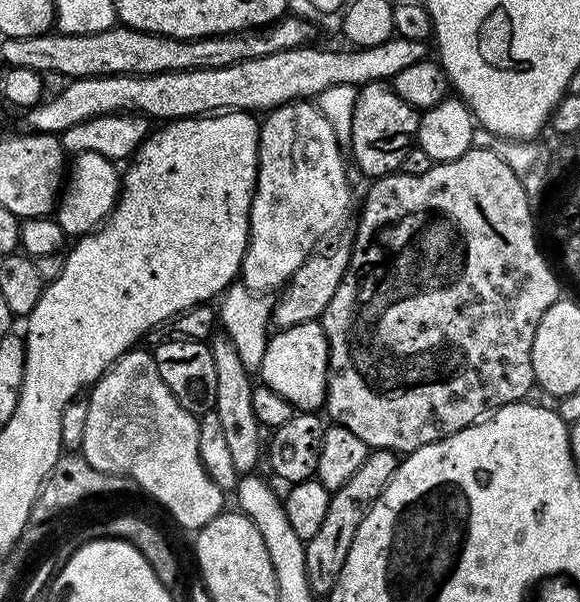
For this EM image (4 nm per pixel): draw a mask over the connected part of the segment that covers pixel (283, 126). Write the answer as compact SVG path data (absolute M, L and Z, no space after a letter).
M308 100L287 102L267 111L263 118L259 123L260 165L256 168L256 191L250 208L248 247L239 273L243 285L257 292L283 287L304 261L314 254L315 246L343 224L352 206L352 186L348 183L348 170L344 167L346 154L334 136L334 128L330 128L326 116L322 116L319 105Z

